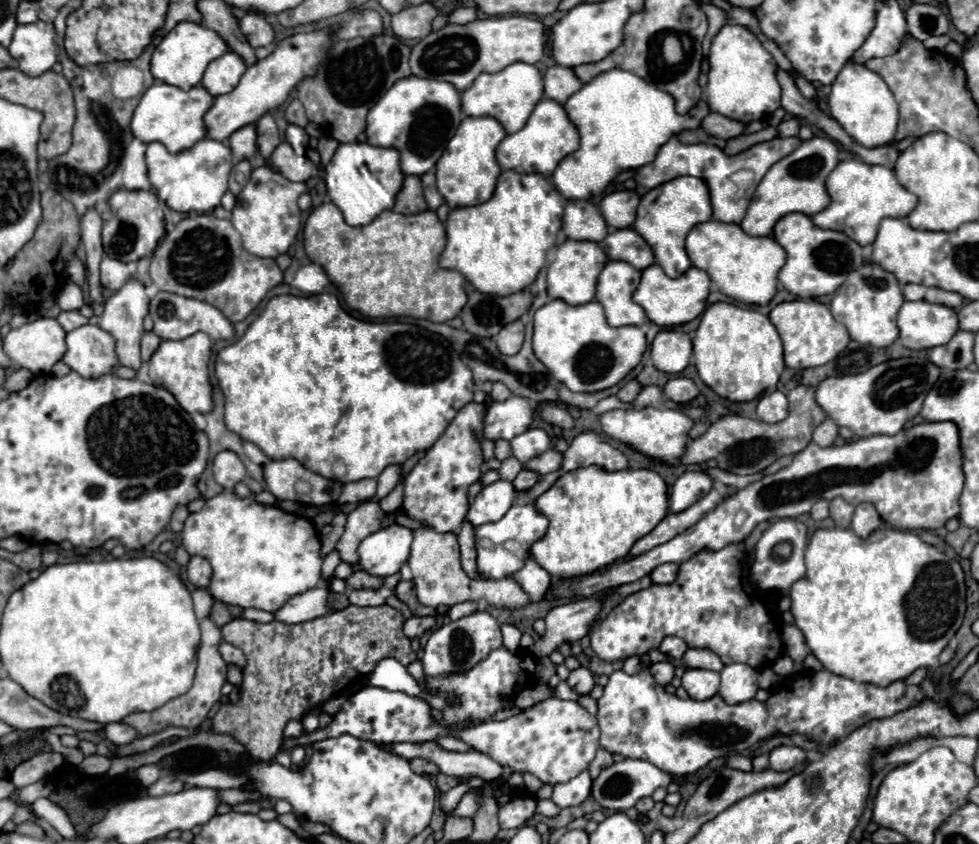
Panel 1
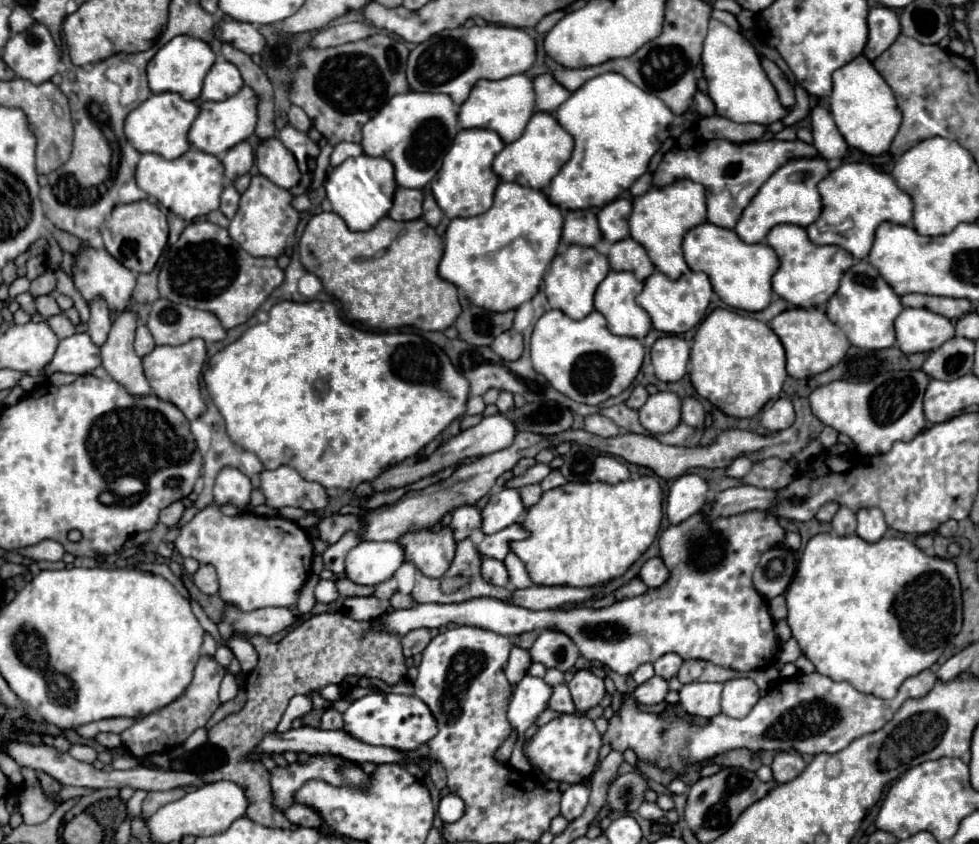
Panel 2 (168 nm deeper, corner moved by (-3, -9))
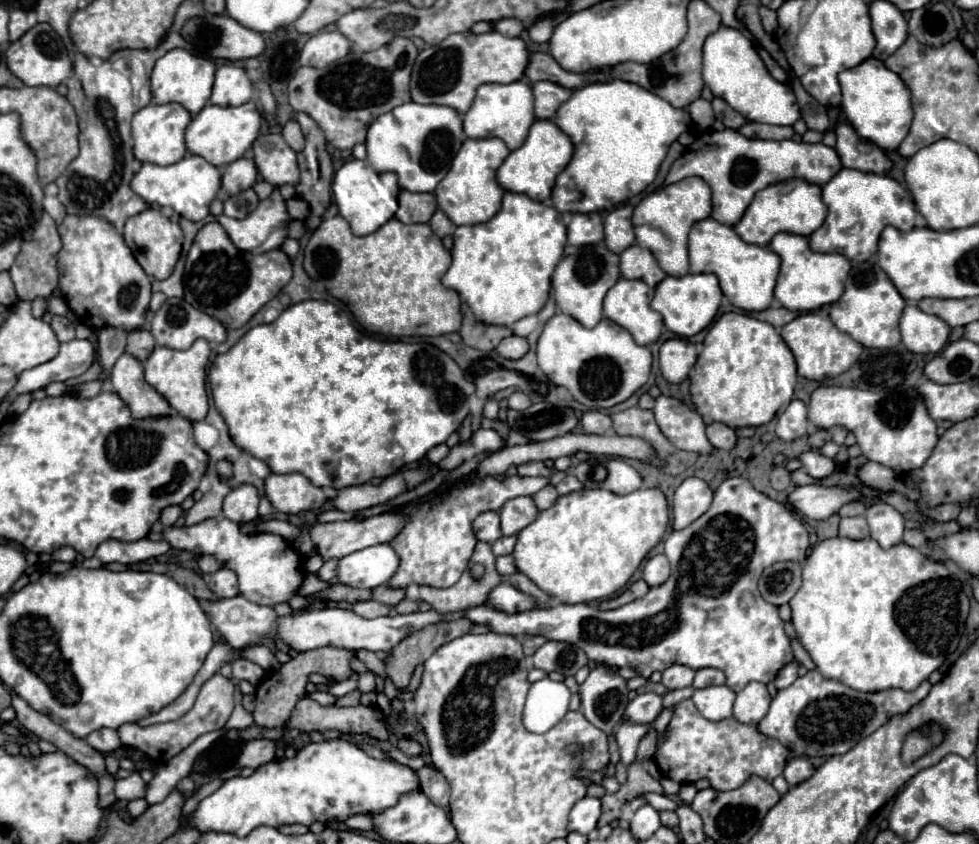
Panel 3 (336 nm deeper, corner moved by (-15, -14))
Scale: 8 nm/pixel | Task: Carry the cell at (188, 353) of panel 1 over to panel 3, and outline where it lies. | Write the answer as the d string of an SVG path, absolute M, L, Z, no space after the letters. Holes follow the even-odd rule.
M197 339L189 349L175 351L169 347L155 347L151 355L143 361L145 381L161 393L167 403L185 419L201 421L207 415L207 391L205 391L205 367L209 361L211 349L205 339Z

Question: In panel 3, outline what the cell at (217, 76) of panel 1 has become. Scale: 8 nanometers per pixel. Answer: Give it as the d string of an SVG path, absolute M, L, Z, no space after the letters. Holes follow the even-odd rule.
M221 65L215 71L215 83L211 91L213 105L243 105L253 99L253 83L243 67Z

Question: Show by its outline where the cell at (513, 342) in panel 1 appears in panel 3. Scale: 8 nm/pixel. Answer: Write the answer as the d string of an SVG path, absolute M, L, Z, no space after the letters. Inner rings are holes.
M511 335L511 337L505 337L497 347L495 351L505 357L505 359L521 359L527 351L529 351L529 345L527 345L527 339L523 337L517 337L517 335Z

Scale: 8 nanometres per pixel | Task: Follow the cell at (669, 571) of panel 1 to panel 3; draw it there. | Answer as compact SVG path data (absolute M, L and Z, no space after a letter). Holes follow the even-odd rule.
M653 555L651 559L647 559L647 563L643 567L643 579L649 587L663 585L669 579L669 573L671 573L671 567L669 567L665 555Z

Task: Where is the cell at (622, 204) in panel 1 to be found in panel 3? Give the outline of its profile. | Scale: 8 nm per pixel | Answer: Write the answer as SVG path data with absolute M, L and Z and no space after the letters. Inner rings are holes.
M621 205L605 217L605 245L609 251L623 253L631 243L635 243L631 211L633 211L631 205Z

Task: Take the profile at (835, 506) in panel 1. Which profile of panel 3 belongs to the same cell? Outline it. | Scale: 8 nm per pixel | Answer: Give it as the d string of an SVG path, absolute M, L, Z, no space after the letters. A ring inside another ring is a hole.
M863 515L859 517L843 517L839 523L839 537L849 537L849 539L867 539L869 537L869 527Z

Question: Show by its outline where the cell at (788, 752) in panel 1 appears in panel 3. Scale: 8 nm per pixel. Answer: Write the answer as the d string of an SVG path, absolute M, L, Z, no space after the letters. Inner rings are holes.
M793 757L793 759L789 759L789 763L783 771L783 777L787 779L789 787L795 787L801 781L809 779L813 775L813 771L815 771L815 767L811 765L811 761L807 757Z

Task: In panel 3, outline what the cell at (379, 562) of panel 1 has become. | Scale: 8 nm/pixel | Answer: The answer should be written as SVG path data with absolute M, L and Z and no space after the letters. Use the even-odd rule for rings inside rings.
M381 543L341 557L337 563L337 579L349 587L371 589L385 585L397 567L399 557L387 543Z

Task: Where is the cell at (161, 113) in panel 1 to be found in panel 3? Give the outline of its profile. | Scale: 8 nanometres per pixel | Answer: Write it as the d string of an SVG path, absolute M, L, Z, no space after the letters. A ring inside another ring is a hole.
M179 103L147 105L141 111L137 111L131 121L135 159L139 159L141 163L155 163L155 165L171 165L183 159L183 155L187 153L187 147L183 143L183 131L187 123L191 123L191 113Z

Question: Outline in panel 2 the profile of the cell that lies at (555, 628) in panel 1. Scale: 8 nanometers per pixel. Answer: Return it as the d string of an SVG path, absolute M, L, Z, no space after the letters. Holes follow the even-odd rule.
M545 628L541 636L535 640L535 644L531 646L529 654L533 662L541 662L547 668L557 668L565 672L573 668L579 656L579 648L565 632Z

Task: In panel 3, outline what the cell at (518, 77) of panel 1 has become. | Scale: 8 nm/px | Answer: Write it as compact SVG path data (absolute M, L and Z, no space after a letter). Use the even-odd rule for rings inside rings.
M515 81L509 85L479 85L471 109L463 117L467 137L499 137L511 151L515 151L515 147L519 147L519 143L527 137L527 127L535 121L535 111L531 111L531 85L525 81Z

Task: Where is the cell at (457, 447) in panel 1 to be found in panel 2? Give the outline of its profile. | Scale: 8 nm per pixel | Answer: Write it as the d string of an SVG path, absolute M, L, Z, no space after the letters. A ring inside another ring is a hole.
M463 504L451 510L451 530L455 540L465 540L469 536L469 530L481 526L481 512L475 506Z

